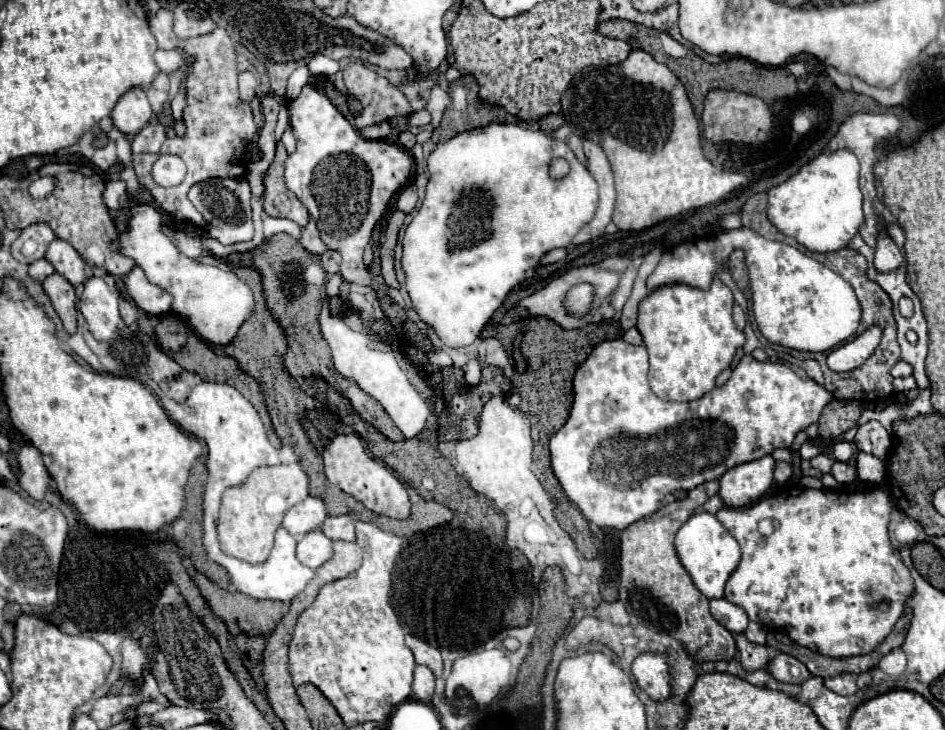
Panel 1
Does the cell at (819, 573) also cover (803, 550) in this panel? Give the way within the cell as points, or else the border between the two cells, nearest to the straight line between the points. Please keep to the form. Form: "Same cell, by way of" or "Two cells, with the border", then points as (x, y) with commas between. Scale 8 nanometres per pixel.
Same cell, by way of (812, 561)

